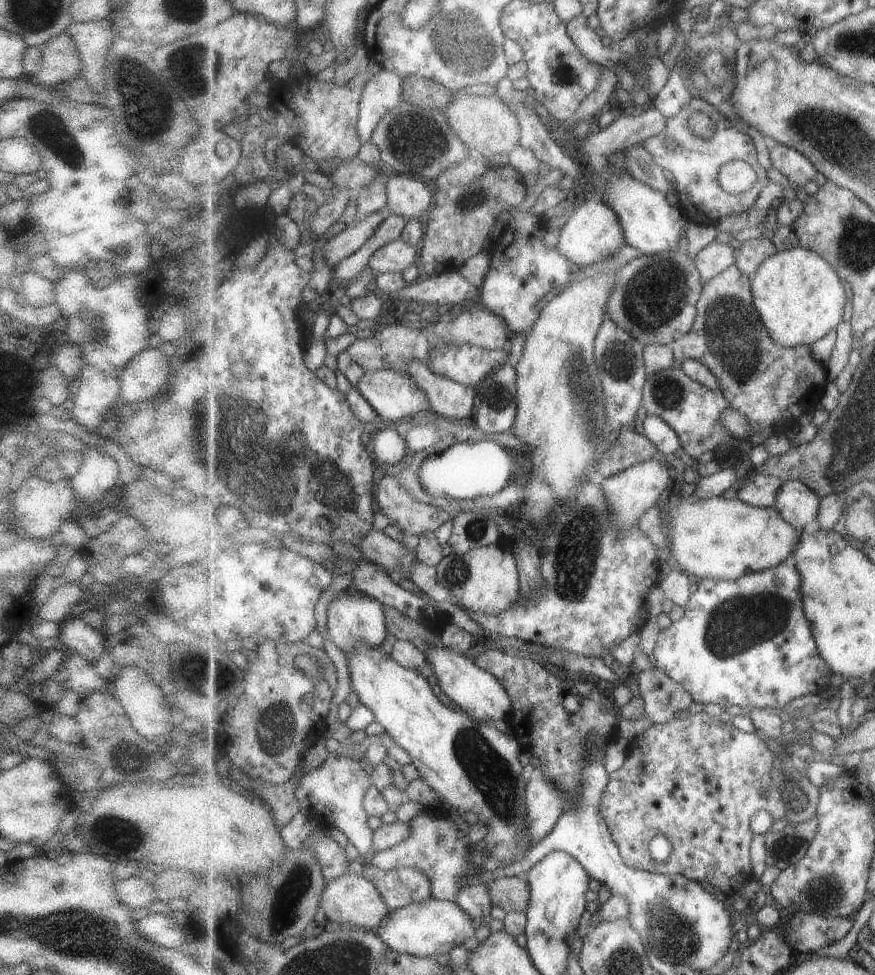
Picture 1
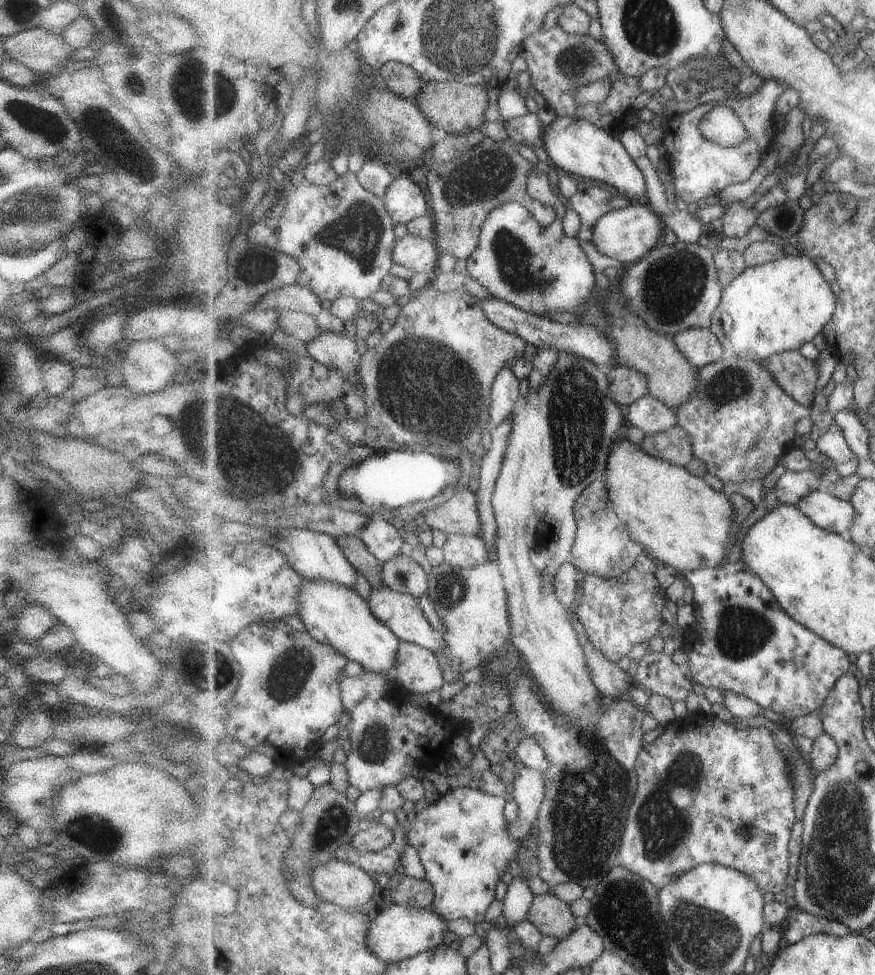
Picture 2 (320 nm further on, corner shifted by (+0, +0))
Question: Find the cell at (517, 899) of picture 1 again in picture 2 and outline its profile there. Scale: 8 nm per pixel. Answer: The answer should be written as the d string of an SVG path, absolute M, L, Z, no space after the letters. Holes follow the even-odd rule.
M550 892L535 896L526 919L533 922L544 936L559 940L570 937L581 920L569 904Z

